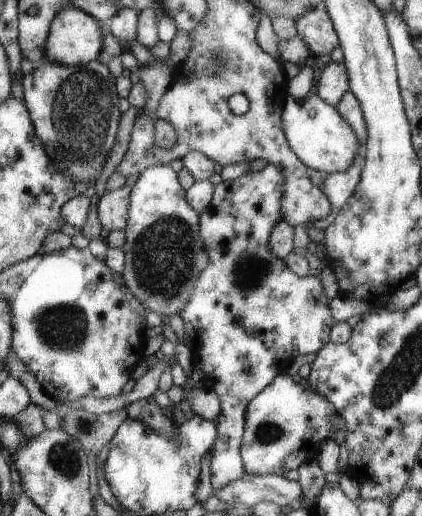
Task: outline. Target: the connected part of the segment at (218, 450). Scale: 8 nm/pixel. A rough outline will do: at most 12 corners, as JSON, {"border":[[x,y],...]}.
{"border":[[273,164],[213,187],[177,312],[221,406],[213,492],[245,472],[250,400],[335,324],[269,250]]}

